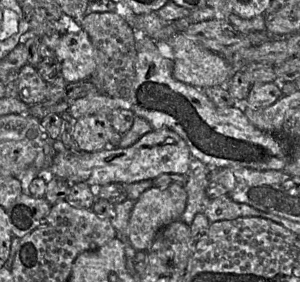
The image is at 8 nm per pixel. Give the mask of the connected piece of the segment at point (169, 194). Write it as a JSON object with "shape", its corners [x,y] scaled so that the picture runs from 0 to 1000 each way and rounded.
{"shape":[[[593,649],[483,674],[437,748],[420,855],[457,890],[490,890],[540,809],[600,777],[620,716],[617,667]]]}

